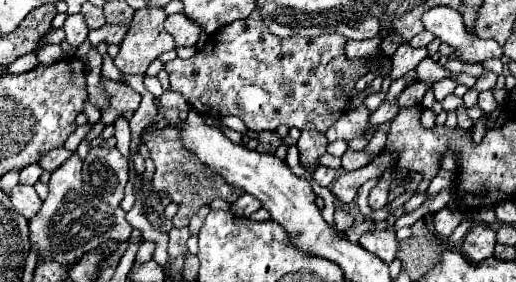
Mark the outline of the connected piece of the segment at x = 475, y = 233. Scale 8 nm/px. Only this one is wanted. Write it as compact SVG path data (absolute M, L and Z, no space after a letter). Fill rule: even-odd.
M475 224L463 238L463 246L461 246L463 254L471 262L481 262L485 258L491 258L493 248L495 248L495 230L485 224Z

